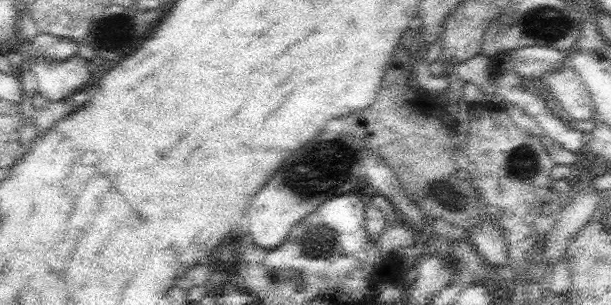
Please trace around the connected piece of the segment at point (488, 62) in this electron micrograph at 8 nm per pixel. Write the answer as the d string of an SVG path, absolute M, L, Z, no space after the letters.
M476 55L466 62L462 69L453 67L451 62L446 62L445 73L456 73L465 83L475 84L485 93L494 93L497 90L495 81L489 71L492 68L492 60L486 55Z

